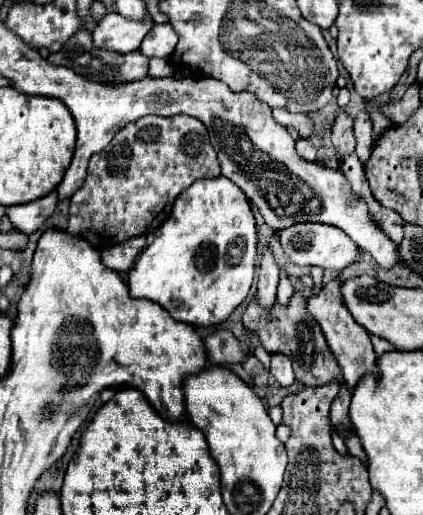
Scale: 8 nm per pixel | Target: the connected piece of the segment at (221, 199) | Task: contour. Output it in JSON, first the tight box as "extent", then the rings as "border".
{"extent":[126,176,256,326],"border":[[[220,176],[218,180],[198,180],[186,188],[174,202],[170,218],[146,236],[146,246],[136,264],[126,274],[128,292],[132,298],[146,298],[160,304],[174,320],[190,326],[222,324],[234,308],[238,308],[252,286],[256,264],[256,222],[246,194],[232,182]]]}

